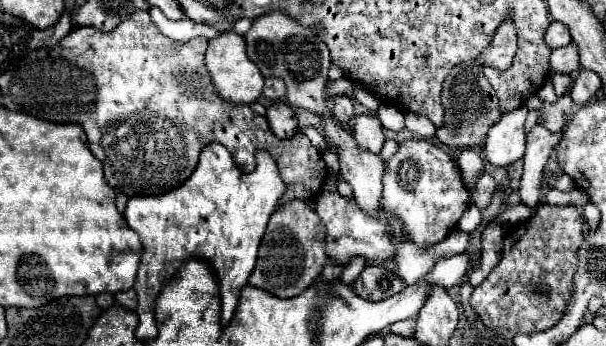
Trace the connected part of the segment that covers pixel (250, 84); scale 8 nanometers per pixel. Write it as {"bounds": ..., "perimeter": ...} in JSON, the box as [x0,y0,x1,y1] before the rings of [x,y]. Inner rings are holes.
{"bounds":[206,32,264,104],"perimeter":[[[222,32],[210,40],[208,52],[206,52],[206,66],[214,80],[218,94],[222,98],[226,98],[226,102],[252,104],[262,94],[264,78],[262,78],[260,70],[254,66],[254,62],[250,62],[250,58],[246,56],[246,42],[236,32]]]}

